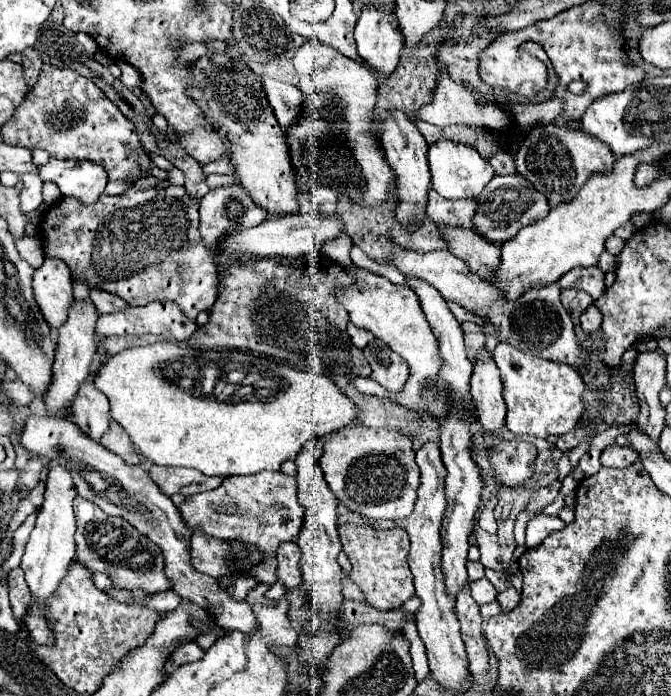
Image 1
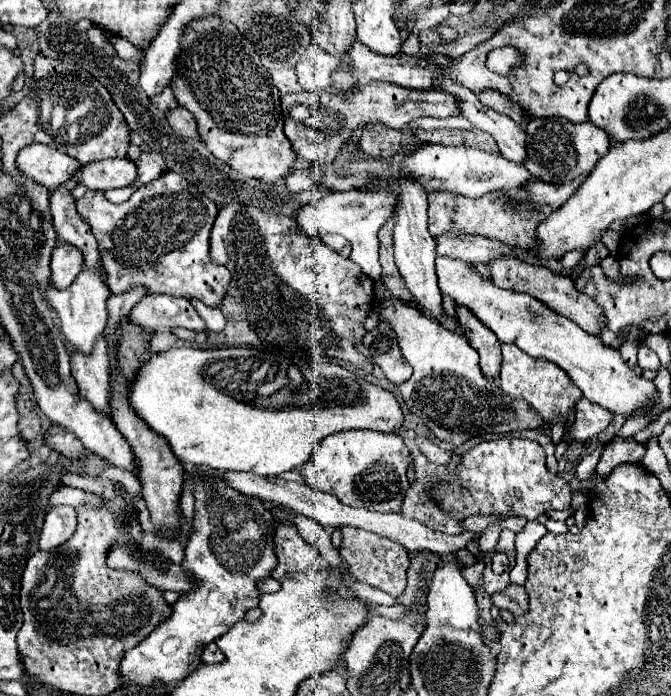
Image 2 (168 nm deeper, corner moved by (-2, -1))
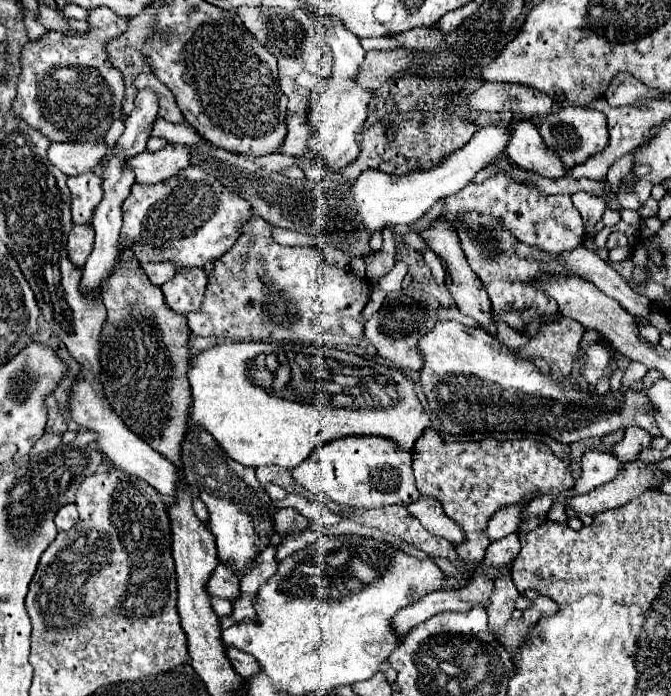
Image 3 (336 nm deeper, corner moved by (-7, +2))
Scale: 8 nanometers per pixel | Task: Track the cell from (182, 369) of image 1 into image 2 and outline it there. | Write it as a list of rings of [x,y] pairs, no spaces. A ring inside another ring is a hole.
[[[171,348],[143,362],[131,384],[129,400],[149,428],[169,442],[171,450],[183,464],[209,466],[215,470],[245,470],[257,476],[279,476],[281,472],[305,464],[323,438],[341,430],[375,430],[385,434],[399,430],[405,420],[401,404],[383,388],[381,394],[369,394],[375,390],[379,390],[379,386],[359,378],[343,366],[323,360],[313,368],[309,364],[293,362],[291,358],[289,362],[283,362],[277,356],[271,364],[263,362],[261,352],[255,354],[255,348]],[[261,392],[273,394],[267,396]],[[195,404],[201,410],[199,416],[195,416]]]

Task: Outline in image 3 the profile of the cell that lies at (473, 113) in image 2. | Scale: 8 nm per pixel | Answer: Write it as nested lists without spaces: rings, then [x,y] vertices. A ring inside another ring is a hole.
[[[512,119],[506,155],[518,167],[538,171],[542,177],[548,179],[558,179],[562,177],[562,173],[568,171],[562,161],[558,161],[558,157],[554,157],[554,153],[546,149],[536,125],[524,119]]]

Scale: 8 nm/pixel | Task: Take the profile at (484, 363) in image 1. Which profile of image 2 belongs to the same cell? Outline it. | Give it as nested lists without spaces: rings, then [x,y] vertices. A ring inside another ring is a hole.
[[[461,304],[455,308],[457,310],[457,320],[463,330],[463,334],[469,338],[471,346],[479,352],[481,358],[481,370],[483,374],[493,380],[499,376],[501,368],[501,342],[489,328],[485,328],[469,308],[461,308]]]

